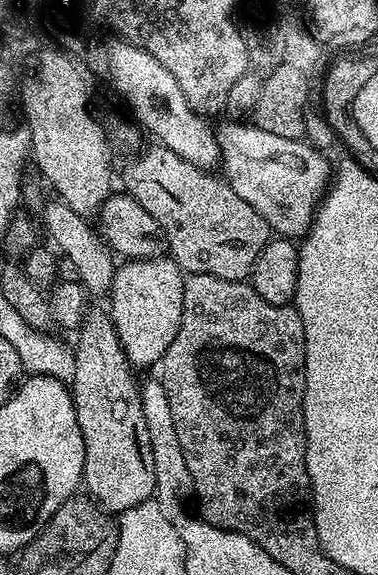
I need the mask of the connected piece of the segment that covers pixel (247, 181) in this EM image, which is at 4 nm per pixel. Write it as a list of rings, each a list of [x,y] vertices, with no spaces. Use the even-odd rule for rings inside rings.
[[[253,122],[227,123],[231,124],[215,128],[215,137],[221,172],[233,194],[245,198],[245,202],[265,218],[272,233],[283,238],[302,237],[310,228],[319,201],[323,199],[321,186],[329,186],[333,175],[332,161],[327,161],[320,149],[312,148],[303,140],[269,134],[269,130],[261,130]]]

